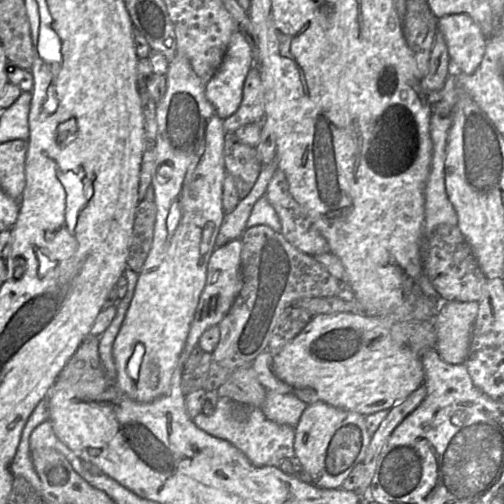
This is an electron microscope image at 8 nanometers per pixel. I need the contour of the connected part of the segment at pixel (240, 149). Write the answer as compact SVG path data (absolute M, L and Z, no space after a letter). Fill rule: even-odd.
M226 132L223 155L226 173L233 177L238 198L242 200L251 191L261 172L263 164L257 157L256 148L242 143L235 135L235 132Z

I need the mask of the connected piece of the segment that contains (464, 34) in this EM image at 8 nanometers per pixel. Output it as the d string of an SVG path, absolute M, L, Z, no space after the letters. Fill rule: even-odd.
M451 14L437 19L437 32L444 39L450 58L449 75L452 70L474 73L482 62L487 45L480 27L466 14Z

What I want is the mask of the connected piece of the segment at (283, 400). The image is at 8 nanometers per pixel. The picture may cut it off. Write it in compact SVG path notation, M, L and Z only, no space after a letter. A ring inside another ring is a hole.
M266 391L265 401L260 409L270 421L296 427L307 406L293 394Z

